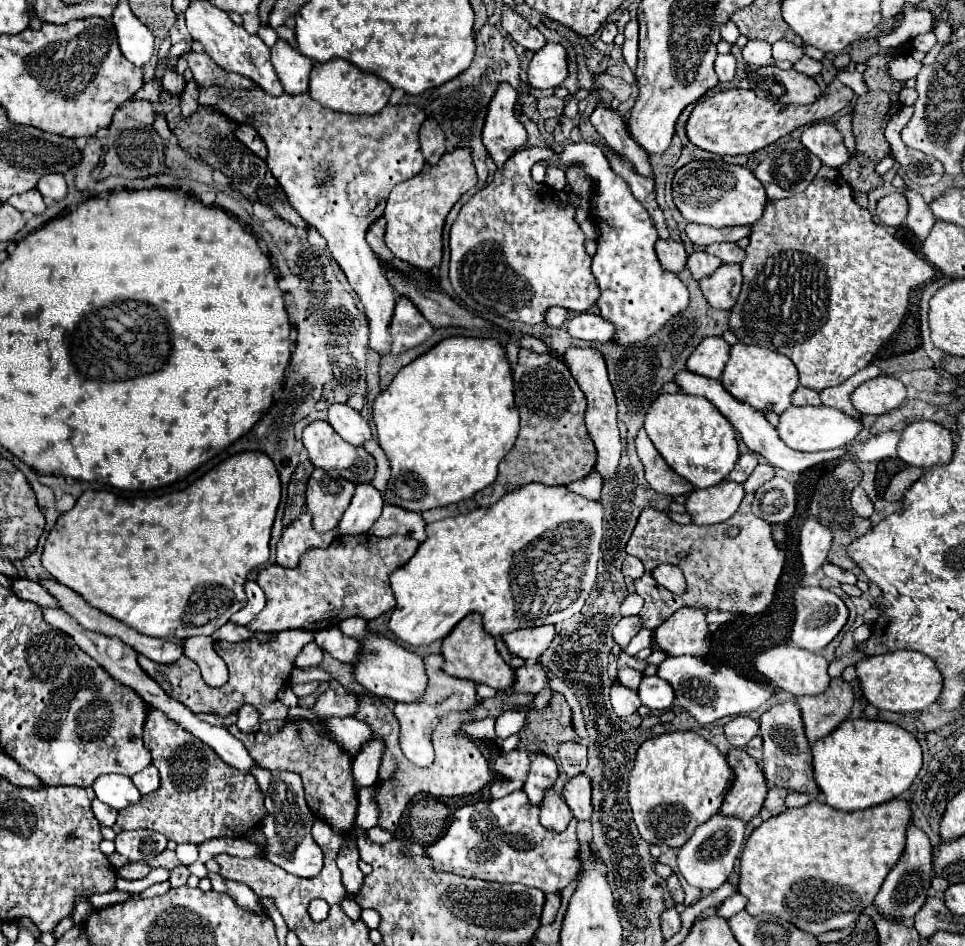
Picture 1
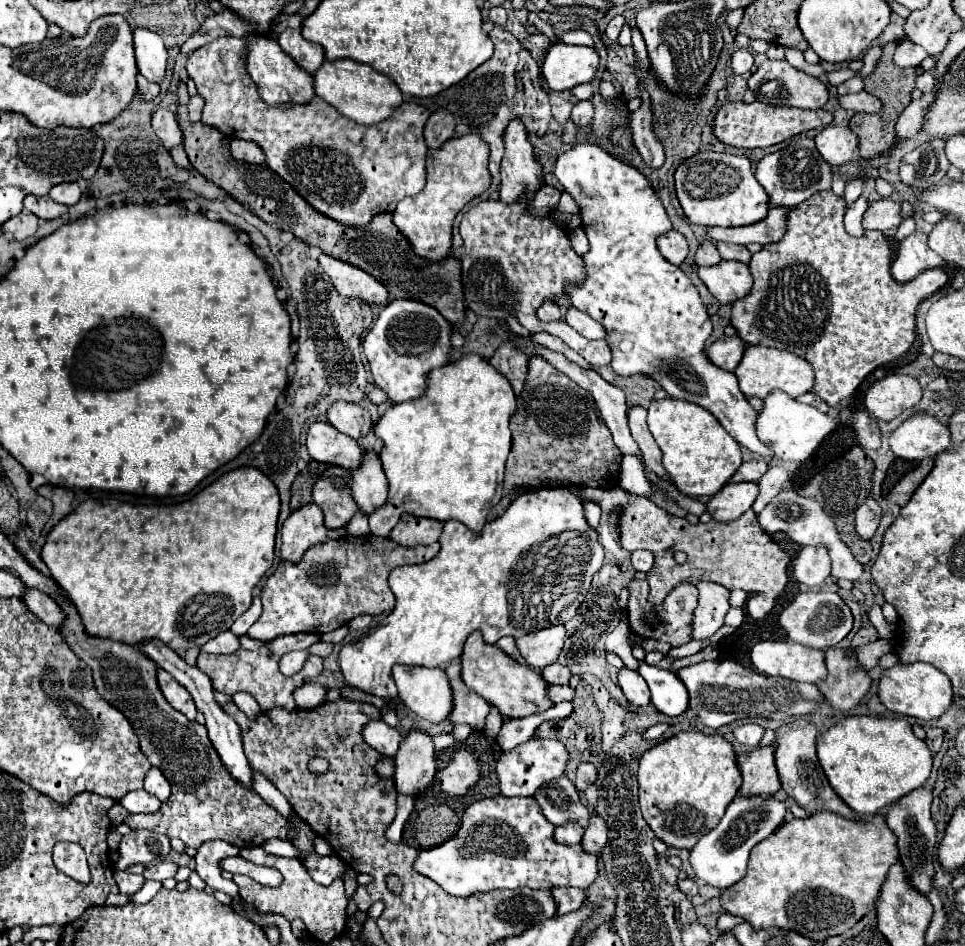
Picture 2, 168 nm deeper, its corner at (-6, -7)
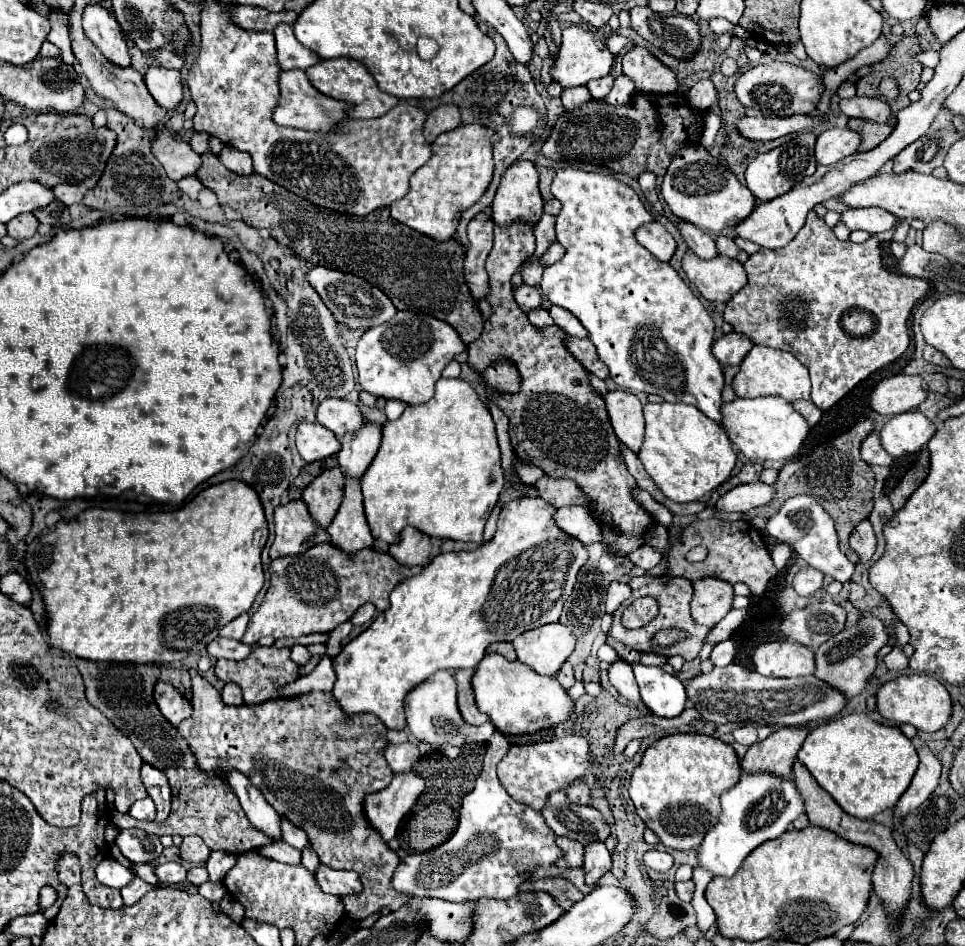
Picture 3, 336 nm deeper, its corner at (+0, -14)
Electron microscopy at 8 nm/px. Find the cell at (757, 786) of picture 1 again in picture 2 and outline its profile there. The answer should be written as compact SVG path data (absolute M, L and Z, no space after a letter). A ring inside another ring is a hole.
M773 746L737 756L737 764L743 774L741 796L773 796L781 788L773 762Z

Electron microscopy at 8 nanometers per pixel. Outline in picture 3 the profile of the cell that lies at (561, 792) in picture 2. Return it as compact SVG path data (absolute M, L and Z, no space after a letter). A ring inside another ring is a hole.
M563 791L551 793L541 813L555 835L575 839L581 845L605 841L611 833L607 821L597 809L571 803Z

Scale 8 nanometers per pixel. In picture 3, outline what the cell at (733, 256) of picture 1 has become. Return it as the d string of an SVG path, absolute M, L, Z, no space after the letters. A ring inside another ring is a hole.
M719 235L719 237L715 239L715 243L717 243L717 249L719 249L719 253L721 253L721 255L733 257L733 259L737 259L737 261L741 261L741 263L745 263L745 261L749 259L749 255L747 255L743 249L739 249L739 247L735 245L733 237Z

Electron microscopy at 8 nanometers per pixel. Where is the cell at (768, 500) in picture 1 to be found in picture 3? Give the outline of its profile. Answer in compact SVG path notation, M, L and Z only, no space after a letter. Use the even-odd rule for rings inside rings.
M797 495L791 497L783 503L783 507L779 509L779 513L775 513L763 535L771 535L775 537L779 543L787 543L791 549L797 551L797 555L811 567L823 571L825 575L831 575L833 579L841 581L841 583L849 583L855 565L845 557L845 553L839 549L839 541L837 541L837 531L833 527L833 519L823 511L823 507L809 495Z

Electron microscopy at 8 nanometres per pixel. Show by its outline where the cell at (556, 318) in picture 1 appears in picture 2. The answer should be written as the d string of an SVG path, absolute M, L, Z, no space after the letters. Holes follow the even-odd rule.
M543 304L541 310L537 312L537 316L543 320L543 322L553 322L553 320L561 320L561 312L559 312L559 306L557 304Z

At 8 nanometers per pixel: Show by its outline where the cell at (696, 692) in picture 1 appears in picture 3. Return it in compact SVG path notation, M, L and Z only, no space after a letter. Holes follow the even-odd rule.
M743 665L713 667L709 673L697 675L689 687L687 695L699 709L703 719L715 723L757 723L771 727L805 725L819 719L831 719L843 711L849 699L841 691L833 691L829 683L823 683L815 675L807 677L765 677L755 669Z

